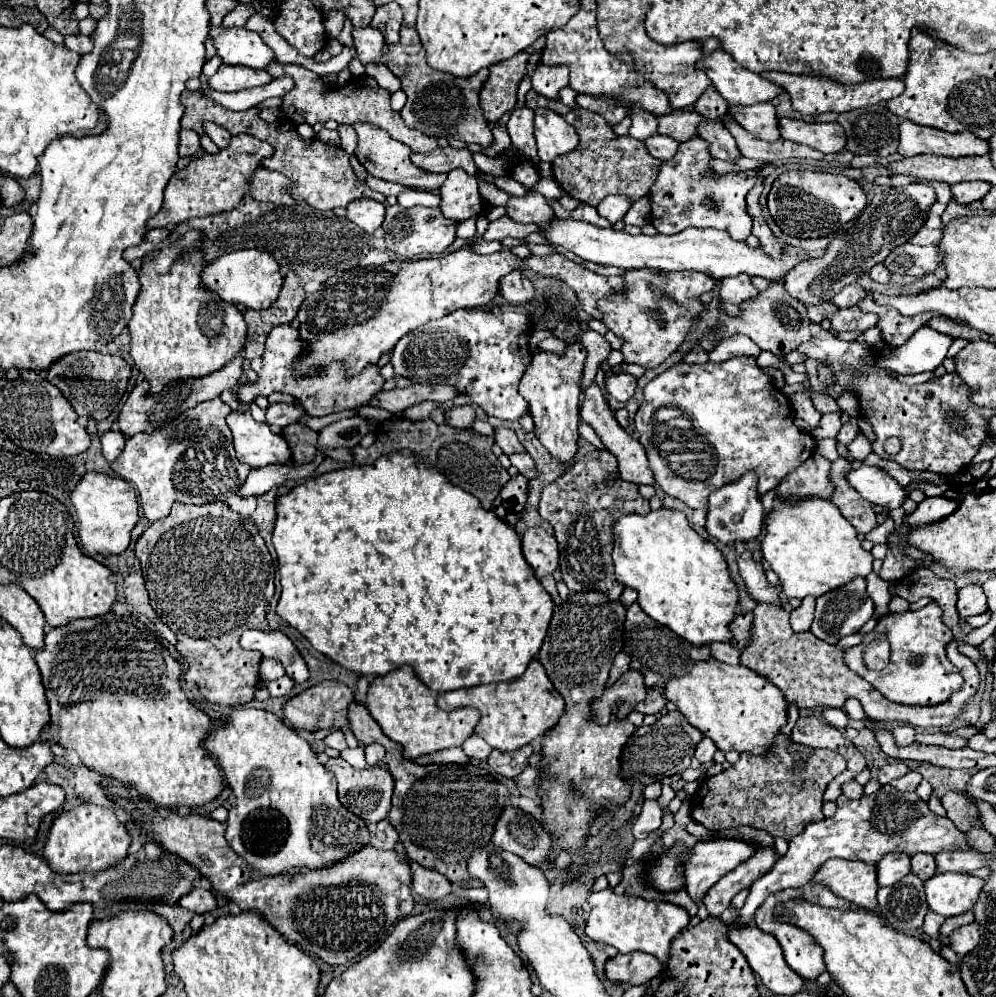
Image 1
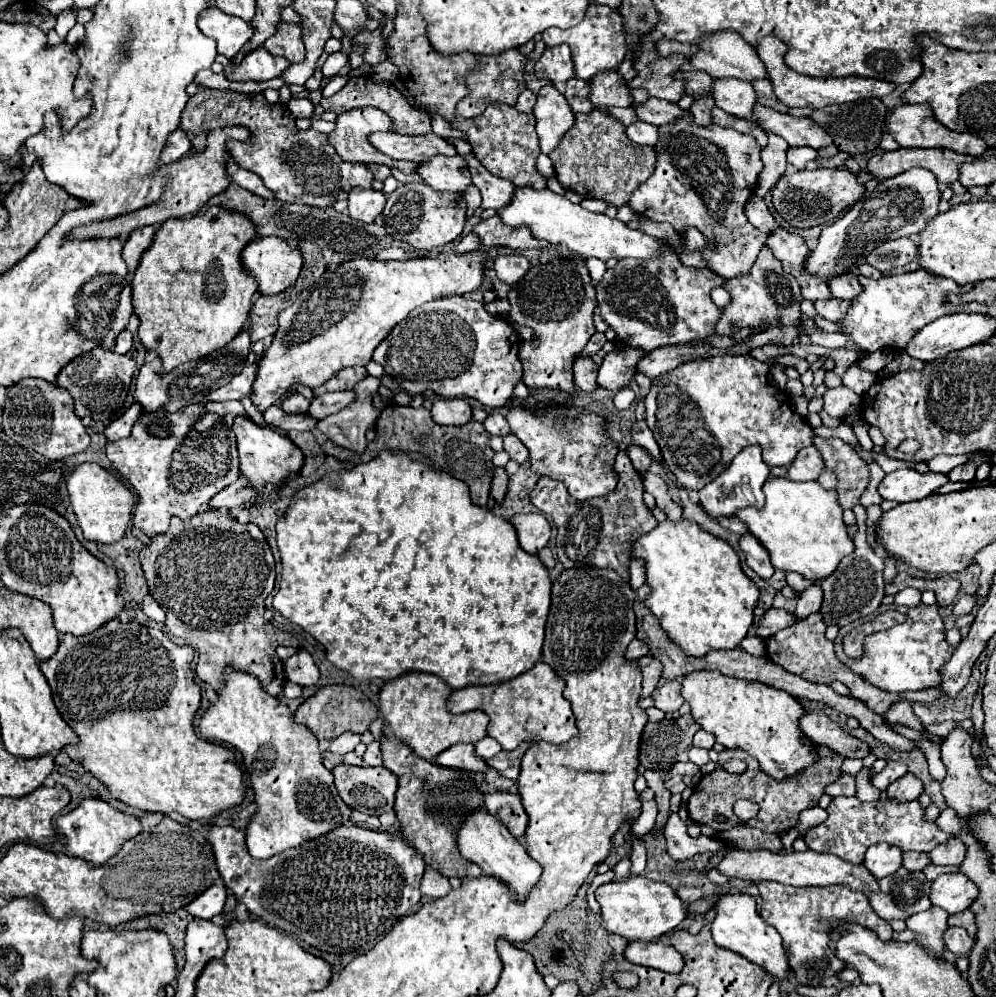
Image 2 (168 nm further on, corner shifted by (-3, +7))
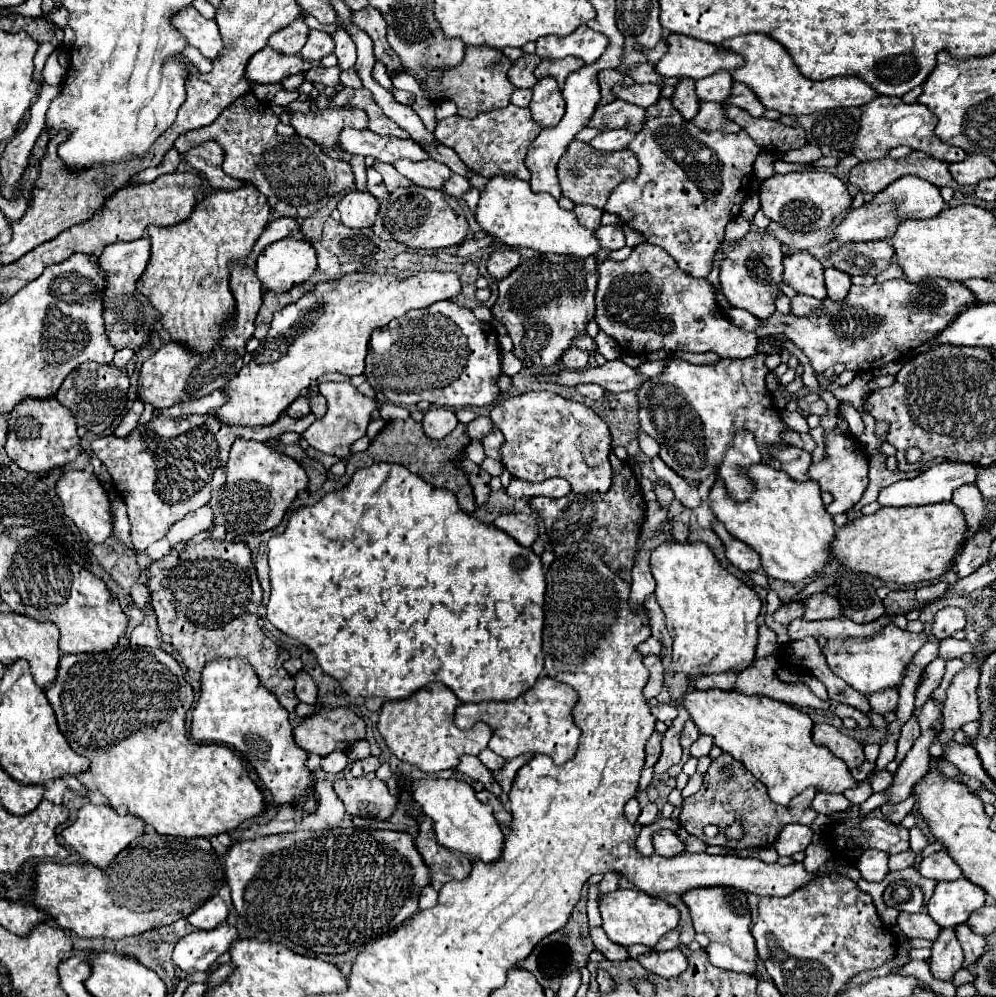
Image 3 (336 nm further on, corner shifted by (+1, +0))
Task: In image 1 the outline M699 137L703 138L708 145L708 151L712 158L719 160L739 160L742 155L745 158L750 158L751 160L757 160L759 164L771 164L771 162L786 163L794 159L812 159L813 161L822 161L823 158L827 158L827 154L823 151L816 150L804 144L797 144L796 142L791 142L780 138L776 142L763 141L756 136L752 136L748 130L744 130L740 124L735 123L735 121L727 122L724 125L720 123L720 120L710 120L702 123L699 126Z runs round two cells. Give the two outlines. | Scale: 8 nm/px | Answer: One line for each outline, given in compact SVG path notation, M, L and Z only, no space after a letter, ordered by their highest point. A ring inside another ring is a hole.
M708 119L702 123L699 126L699 137L707 142L708 151L714 159L733 161L739 160L742 156L735 138L720 120Z
M735 121L727 122L724 125L735 138L740 154L744 155L745 158L757 160L759 164L786 163L798 158L812 159L813 161L822 161L823 158L827 158L827 154L824 154L823 151L783 138L776 142L763 141L752 136L748 130L744 130Z

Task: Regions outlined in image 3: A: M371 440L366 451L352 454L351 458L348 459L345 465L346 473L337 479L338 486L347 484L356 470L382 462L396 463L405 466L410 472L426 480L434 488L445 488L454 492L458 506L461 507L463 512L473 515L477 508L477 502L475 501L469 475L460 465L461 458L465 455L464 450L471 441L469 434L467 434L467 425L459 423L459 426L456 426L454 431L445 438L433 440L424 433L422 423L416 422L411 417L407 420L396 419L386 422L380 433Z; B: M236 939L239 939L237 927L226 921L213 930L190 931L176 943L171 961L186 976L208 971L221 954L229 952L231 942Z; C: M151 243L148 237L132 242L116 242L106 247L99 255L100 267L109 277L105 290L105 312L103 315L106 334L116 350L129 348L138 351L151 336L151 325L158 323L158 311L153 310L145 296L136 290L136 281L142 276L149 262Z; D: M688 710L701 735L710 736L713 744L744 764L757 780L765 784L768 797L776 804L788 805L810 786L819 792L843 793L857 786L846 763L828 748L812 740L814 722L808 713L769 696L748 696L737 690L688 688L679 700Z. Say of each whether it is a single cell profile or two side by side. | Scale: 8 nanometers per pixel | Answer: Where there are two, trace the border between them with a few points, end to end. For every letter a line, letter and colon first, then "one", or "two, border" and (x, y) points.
A: one
B: one
C: one
D: one

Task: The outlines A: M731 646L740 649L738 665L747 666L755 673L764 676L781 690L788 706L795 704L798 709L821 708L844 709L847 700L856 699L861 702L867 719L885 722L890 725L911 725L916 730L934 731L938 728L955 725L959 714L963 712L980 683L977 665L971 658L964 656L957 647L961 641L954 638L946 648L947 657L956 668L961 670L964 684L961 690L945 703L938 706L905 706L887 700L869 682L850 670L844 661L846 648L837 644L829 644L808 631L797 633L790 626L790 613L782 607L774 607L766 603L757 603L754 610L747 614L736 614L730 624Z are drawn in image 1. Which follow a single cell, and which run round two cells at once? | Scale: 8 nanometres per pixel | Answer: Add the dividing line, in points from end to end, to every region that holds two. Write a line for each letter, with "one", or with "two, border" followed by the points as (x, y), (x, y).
A: two, border (752, 612), (753, 617), (749, 636), (741, 649)

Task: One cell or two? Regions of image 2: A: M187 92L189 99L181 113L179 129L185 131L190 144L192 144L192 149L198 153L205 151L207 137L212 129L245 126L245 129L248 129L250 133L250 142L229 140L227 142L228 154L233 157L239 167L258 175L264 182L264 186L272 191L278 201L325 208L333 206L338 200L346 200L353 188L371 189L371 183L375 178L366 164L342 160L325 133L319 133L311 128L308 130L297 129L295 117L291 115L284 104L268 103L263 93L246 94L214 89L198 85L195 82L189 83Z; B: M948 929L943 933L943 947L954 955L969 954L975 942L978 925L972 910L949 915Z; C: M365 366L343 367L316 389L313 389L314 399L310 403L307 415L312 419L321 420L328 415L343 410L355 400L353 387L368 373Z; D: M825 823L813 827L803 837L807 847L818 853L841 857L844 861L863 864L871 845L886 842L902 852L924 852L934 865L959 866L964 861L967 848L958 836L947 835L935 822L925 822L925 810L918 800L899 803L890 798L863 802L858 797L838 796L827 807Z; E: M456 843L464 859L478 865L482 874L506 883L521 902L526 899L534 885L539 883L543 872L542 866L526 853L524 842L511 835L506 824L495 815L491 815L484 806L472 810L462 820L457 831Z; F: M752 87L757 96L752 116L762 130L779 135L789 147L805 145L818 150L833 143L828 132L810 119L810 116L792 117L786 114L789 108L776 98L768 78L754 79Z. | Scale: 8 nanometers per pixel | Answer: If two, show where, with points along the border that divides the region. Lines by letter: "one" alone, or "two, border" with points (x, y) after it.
A: one
B: two, border (949, 926), (961, 926), (974, 938)
C: two, border (351, 390), (328, 391), (314, 397)
D: two, border (950, 838), (938, 844), (926, 853)
E: one
F: two, border (757, 104), (770, 106), (785, 114)

